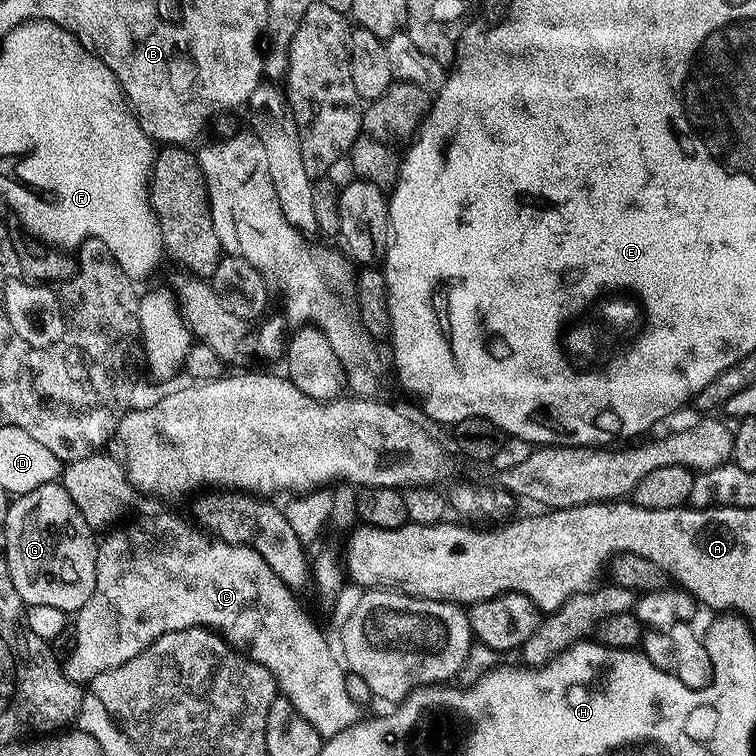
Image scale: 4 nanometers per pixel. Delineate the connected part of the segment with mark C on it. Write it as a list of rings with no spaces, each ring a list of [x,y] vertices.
[[[144,516],[125,528],[120,527],[113,527],[107,533],[109,536],[99,541],[94,590],[80,611],[75,613],[76,645],[68,661],[65,659],[62,664],[69,678],[91,682],[98,678],[98,674],[114,670],[114,666],[122,666],[122,662],[130,662],[134,654],[142,654],[142,650],[162,638],[162,634],[174,634],[187,628],[206,628],[221,636],[237,652],[270,670],[279,695],[290,701],[294,710],[298,710],[298,714],[318,730],[321,738],[336,736],[361,719],[361,705],[346,694],[345,665],[335,651],[332,653],[328,649],[327,638],[300,605],[296,597],[299,595],[282,582],[274,570],[270,570],[266,558],[262,558],[255,548],[213,538],[195,523],[187,524],[176,516]]]

